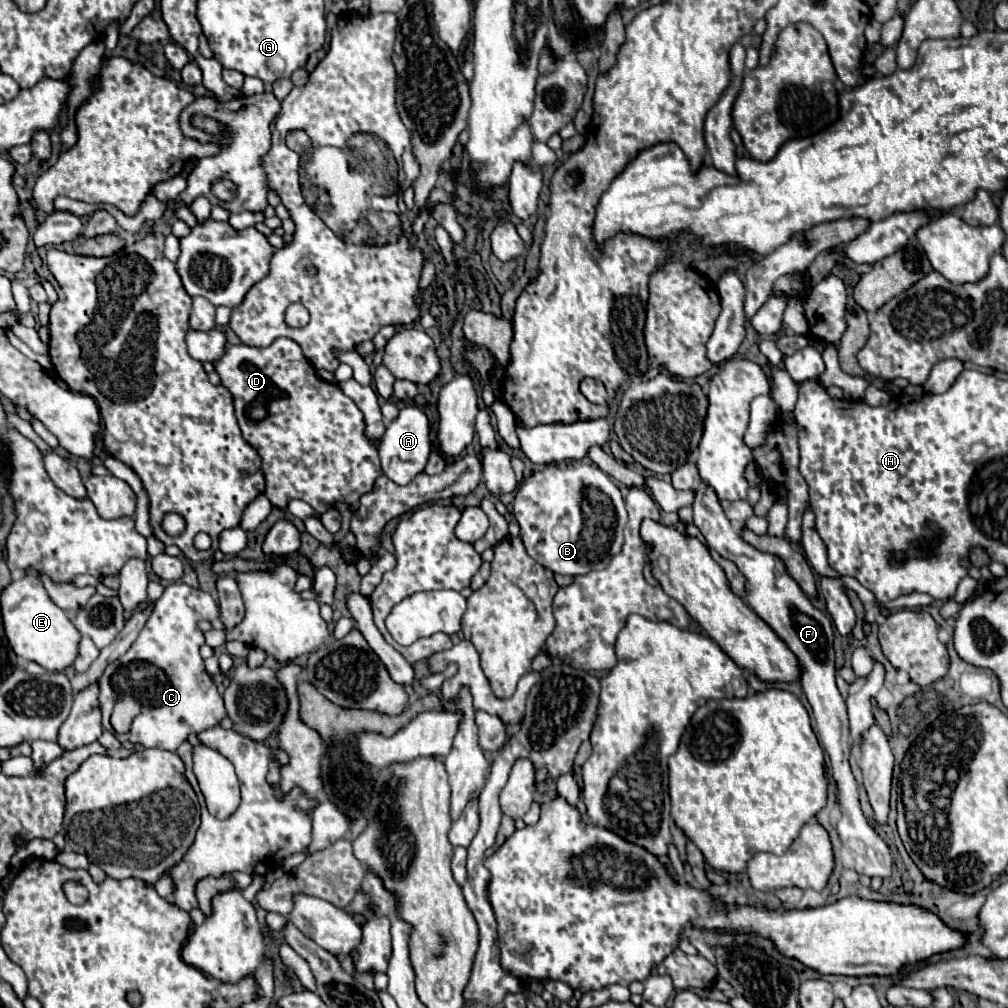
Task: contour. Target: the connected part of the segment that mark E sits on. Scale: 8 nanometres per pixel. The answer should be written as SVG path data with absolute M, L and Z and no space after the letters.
M27 574L19 580L13 580L1 592L1 614L7 640L19 658L33 660L51 672L61 672L75 662L81 634L69 620L67 612L49 598L39 576Z

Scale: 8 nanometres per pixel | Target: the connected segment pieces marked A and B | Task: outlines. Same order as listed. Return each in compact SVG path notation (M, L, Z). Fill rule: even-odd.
M417 406L403 408L399 416L387 426L387 432L383 434L379 444L383 474L391 478L395 484L409 484L425 468L429 452L431 452L431 440L429 440L427 416Z
M571 460L567 464L549 464L543 470L533 472L519 484L513 502L513 516L519 522L521 540L527 554L555 574L577 576L601 570L623 548L623 528L627 524L623 496L619 488L611 482L611 478L591 462L587 464L581 460Z

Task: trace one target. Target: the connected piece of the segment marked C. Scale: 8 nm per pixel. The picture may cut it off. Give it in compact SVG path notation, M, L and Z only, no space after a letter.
M183 582L165 586L165 592L159 600L153 604L147 600L141 602L137 612L149 606L151 614L133 646L121 658L111 662L97 682L99 708L103 714L103 728L113 732L109 716L113 712L113 704L117 702L117 692L129 692L129 696L141 704L141 712L135 716L131 730L127 734L117 734L117 738L121 742L141 744L145 748L163 748L175 752L191 734L201 734L227 716L223 698L217 692L213 678L205 672L203 658L199 656L205 636L197 622L211 620L213 626L221 626L219 606L211 594L191 588Z

